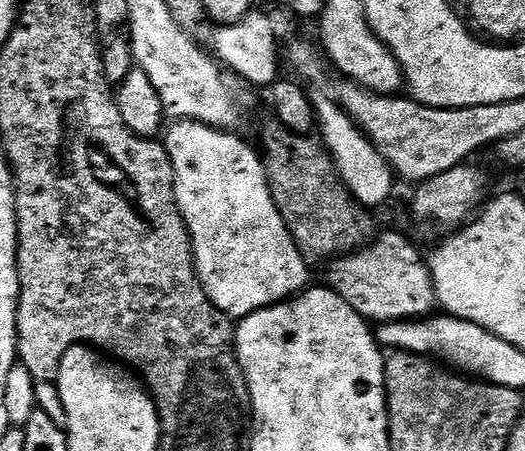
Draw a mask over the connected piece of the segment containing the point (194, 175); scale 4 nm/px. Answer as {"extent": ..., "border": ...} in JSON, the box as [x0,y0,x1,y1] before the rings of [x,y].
{"extent":[165,119,308,321],"border":[[[180,119],[166,128],[165,146],[175,175],[175,205],[191,234],[195,274],[211,304],[232,321],[272,307],[302,292],[308,286],[308,262],[297,249],[267,184],[267,168],[260,152],[242,143],[238,134],[219,130],[191,119]]]}

